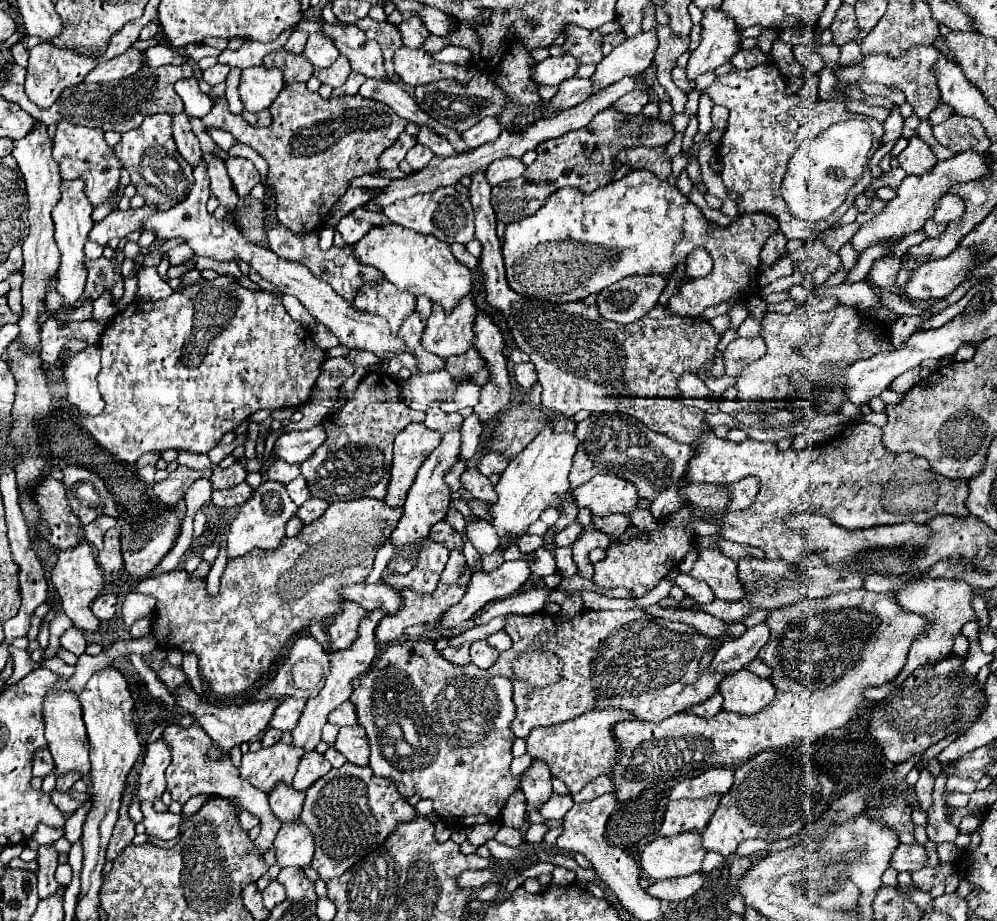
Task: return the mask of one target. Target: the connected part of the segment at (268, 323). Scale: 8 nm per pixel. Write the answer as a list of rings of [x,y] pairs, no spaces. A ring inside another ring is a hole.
[[[219,275],[213,281],[201,279],[193,285],[181,287],[171,297],[161,299],[161,301],[137,301],[137,303],[129,305],[127,309],[119,311],[109,321],[109,325],[99,341],[99,347],[101,347],[101,365],[103,367],[101,367],[101,373],[97,379],[99,379],[101,397],[105,401],[105,409],[95,417],[81,415],[81,425],[101,447],[105,447],[109,453],[117,455],[121,461],[125,461],[129,465],[133,465],[143,453],[149,453],[149,451],[153,451],[157,455],[161,455],[167,449],[189,451],[189,453],[207,453],[221,441],[221,437],[225,433],[235,431],[255,411],[299,407],[299,405],[307,403],[311,397],[311,391],[315,387],[315,381],[319,377],[319,367],[327,359],[325,351],[315,345],[309,331],[291,319],[291,315],[281,305],[279,297],[275,297],[273,293],[267,293],[267,291],[249,291],[243,285],[239,285],[239,281],[233,275]]]

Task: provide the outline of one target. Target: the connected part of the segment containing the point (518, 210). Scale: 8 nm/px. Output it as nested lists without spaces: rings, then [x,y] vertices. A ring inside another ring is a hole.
[[[605,109],[597,113],[585,129],[577,129],[565,133],[563,137],[549,139],[537,145],[537,159],[525,169],[519,179],[505,181],[503,185],[495,185],[491,191],[491,205],[495,215],[503,223],[515,223],[523,217],[535,213],[543,201],[561,187],[577,187],[583,193],[593,193],[595,189],[609,183],[611,175],[617,171],[615,161],[619,165],[629,165],[635,169],[647,169],[655,173],[659,179],[667,179],[671,175],[671,159],[665,157],[665,145],[673,139],[673,125],[663,125],[657,119],[649,119],[643,113],[627,115],[615,109]],[[659,147],[659,149],[647,149]],[[623,149],[623,153],[619,153]],[[619,153],[619,157],[615,157]]]

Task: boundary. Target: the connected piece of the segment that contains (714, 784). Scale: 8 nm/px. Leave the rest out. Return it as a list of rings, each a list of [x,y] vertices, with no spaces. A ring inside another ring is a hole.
[[[717,767],[699,777],[685,779],[671,791],[671,799],[705,799],[711,795],[725,795],[733,785],[733,769]]]

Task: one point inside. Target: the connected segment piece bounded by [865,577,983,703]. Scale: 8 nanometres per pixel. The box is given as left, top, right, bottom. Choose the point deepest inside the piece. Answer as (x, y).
(946, 603)

